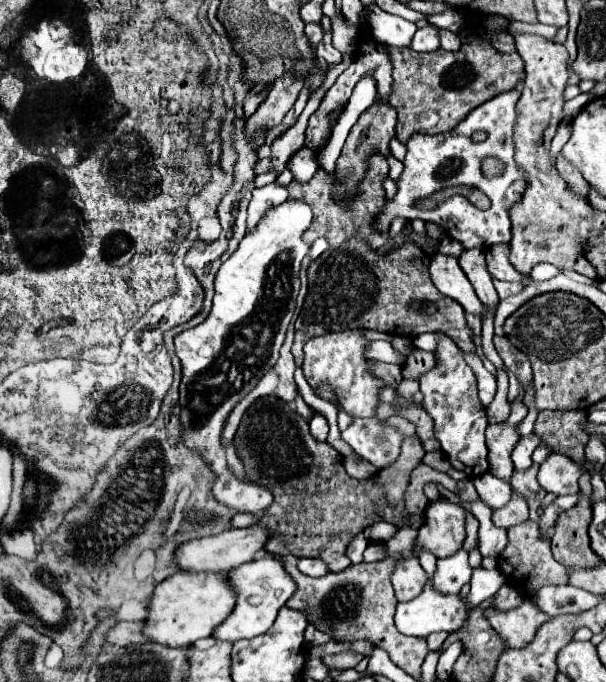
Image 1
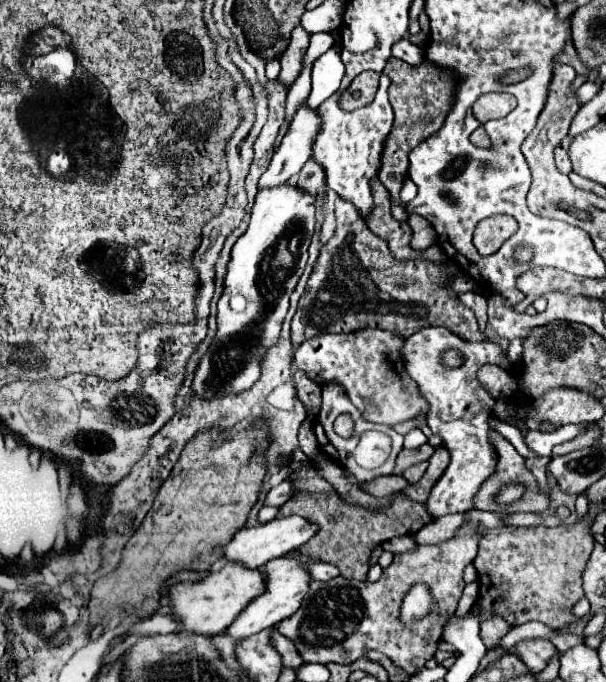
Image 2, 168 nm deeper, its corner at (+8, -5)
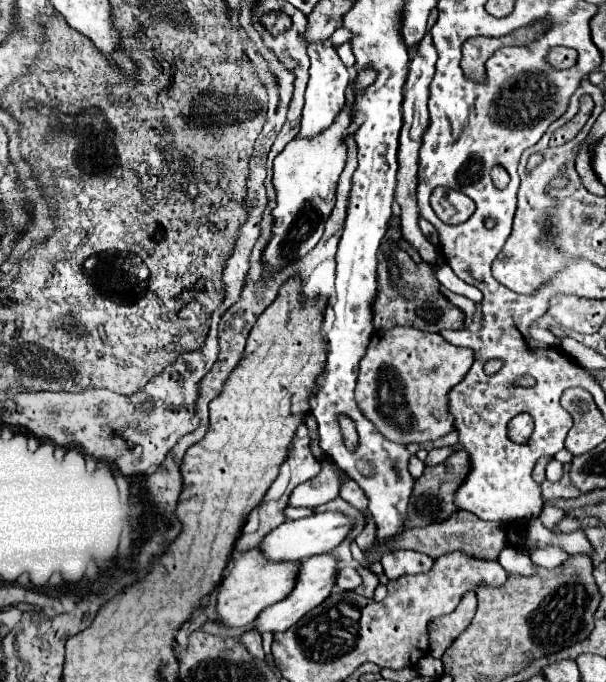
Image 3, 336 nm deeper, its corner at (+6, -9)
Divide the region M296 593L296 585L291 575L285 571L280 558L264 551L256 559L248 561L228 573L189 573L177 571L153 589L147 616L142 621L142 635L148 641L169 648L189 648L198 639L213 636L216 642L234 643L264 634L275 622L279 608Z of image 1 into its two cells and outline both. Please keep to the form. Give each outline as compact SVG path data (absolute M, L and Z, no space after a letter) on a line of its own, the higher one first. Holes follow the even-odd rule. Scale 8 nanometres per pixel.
M264 551L256 559L248 561L227 573L228 586L236 594L235 607L232 613L212 631L216 642L234 643L248 640L264 634L275 622L279 608L286 606L286 601L296 593L296 585L291 575L285 571L280 558L275 558Z
M180 570L158 583L152 594L147 607L147 616L141 623L142 635L152 643L169 648L189 648L198 639L210 637L217 625L222 624L229 613L232 613L236 600L236 594L228 586L227 573L189 573Z

